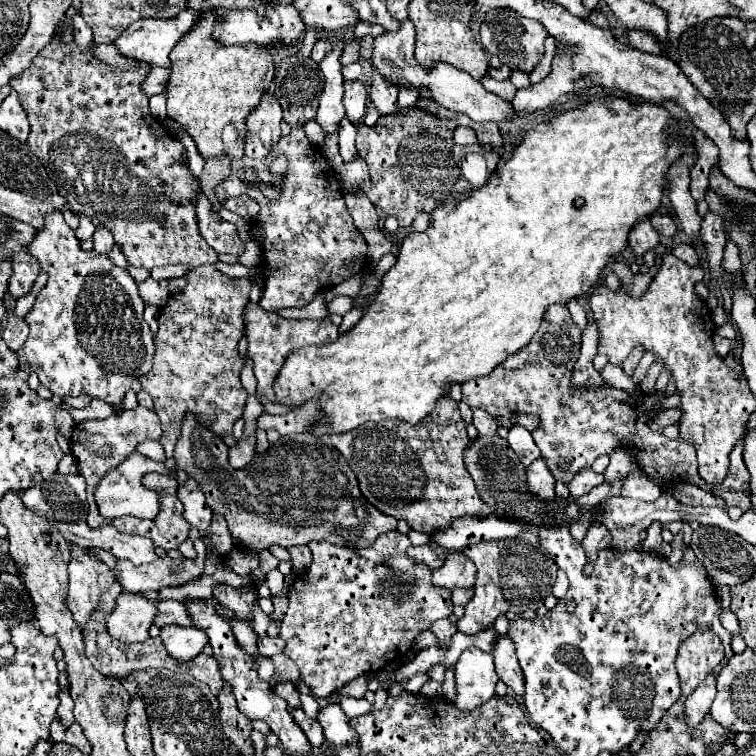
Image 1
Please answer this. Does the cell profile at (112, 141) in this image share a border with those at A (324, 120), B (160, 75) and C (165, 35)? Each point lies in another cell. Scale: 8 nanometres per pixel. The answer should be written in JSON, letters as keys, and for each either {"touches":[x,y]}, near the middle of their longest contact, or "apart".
{"A":"apart","B":{"touches":[140,83]},"C":{"touches":[145,63]}}

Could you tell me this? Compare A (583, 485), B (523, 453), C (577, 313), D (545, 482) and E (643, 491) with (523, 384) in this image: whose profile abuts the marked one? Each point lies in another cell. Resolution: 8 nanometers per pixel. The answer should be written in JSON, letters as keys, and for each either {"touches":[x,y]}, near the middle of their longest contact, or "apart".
{"A":{"touches":[578,471]},"B":{"touches":[536,444]},"C":{"touches":[572,318]},"D":{"touches":[549,467]},"E":{"touches":[651,479]}}

